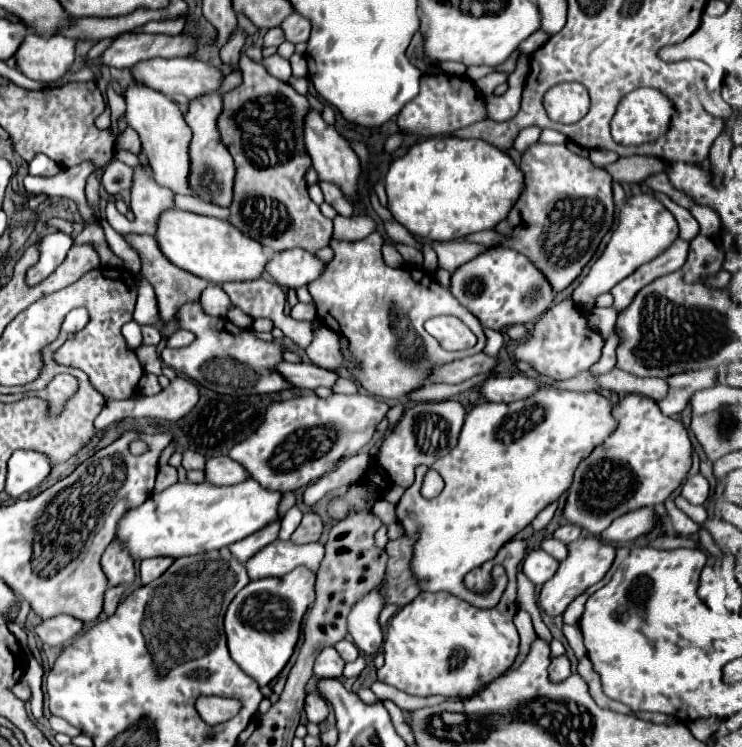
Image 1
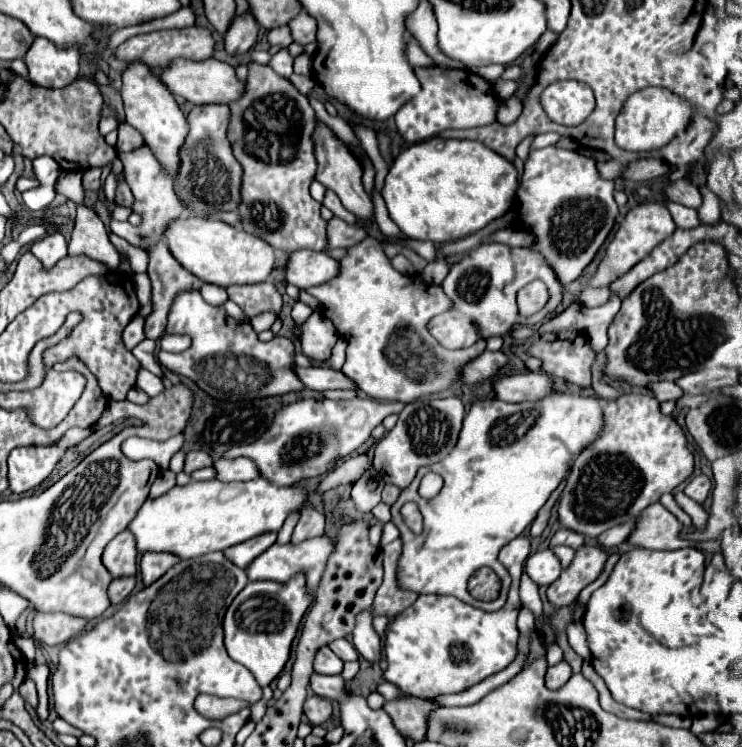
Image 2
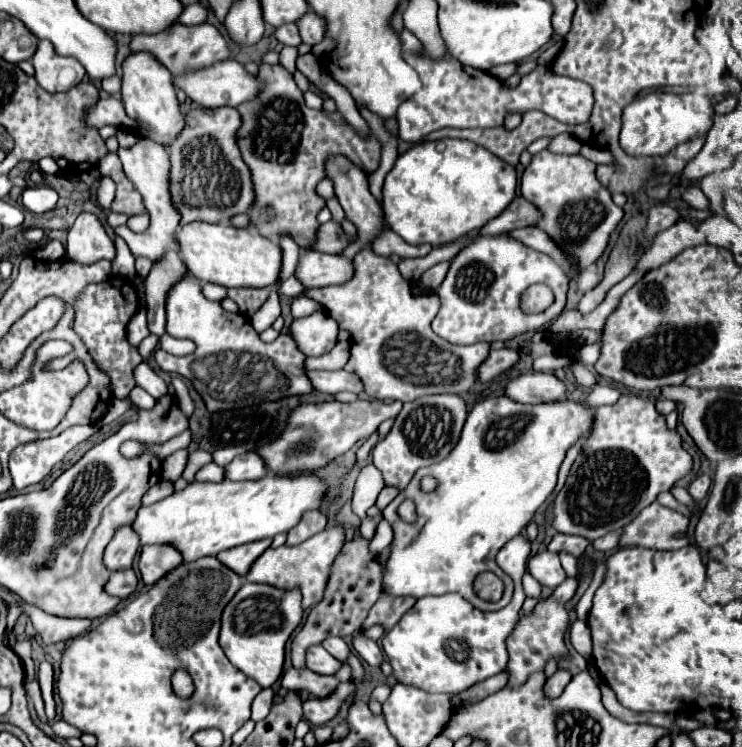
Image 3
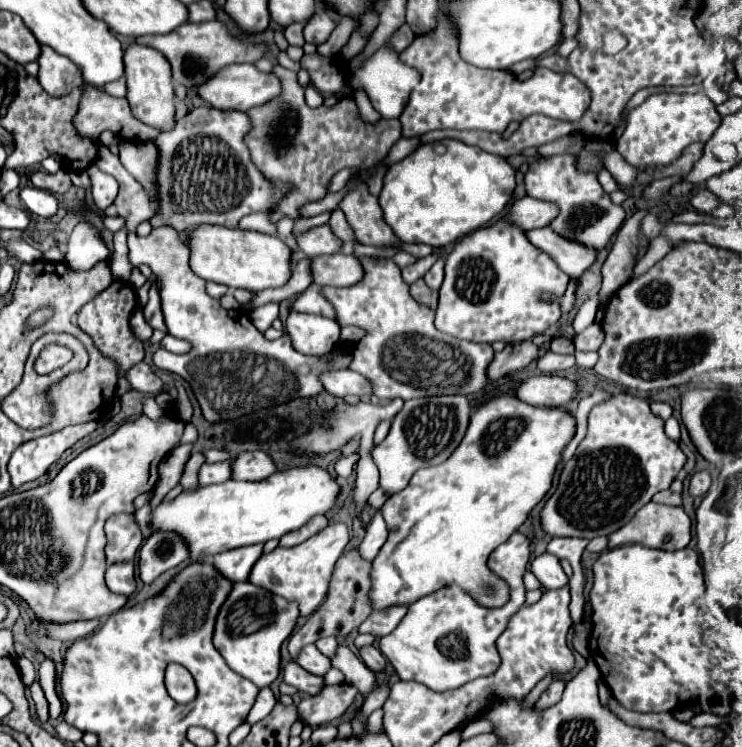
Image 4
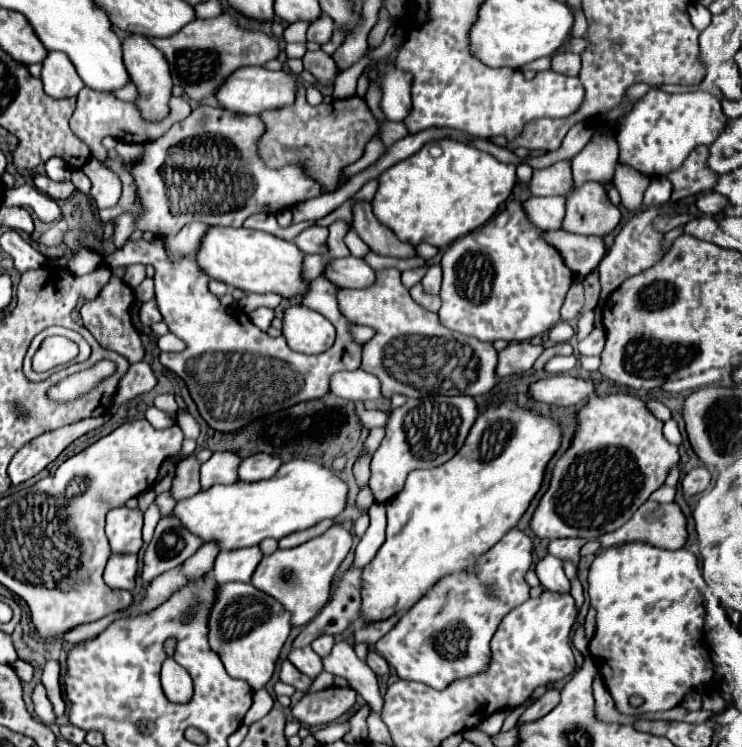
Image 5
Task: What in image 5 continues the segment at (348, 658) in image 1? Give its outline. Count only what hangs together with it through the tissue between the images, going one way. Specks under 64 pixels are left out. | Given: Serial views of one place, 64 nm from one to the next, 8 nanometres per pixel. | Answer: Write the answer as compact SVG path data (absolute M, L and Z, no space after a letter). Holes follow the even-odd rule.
M320 636L312 642L312 650L318 652L318 656L328 656L330 650L334 646L334 638L332 636Z

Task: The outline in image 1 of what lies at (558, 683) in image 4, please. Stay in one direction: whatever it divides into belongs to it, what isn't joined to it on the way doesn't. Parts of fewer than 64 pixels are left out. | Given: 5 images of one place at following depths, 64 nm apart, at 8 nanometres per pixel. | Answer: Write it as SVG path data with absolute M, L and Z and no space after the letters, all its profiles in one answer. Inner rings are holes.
M566 654L552 658L552 664L550 664L548 672L550 672L550 680L552 680L552 682L562 682L562 680L566 680L566 678L570 676L570 660L566 658Z

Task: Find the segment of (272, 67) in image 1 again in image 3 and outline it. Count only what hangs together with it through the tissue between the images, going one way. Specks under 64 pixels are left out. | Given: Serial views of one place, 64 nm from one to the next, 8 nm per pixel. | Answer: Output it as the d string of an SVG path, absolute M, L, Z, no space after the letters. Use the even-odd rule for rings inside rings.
M286 46L286 48L282 48L282 52L280 52L280 66L284 66L288 72L294 74L294 72L296 72L296 68L294 68L296 58L298 58L298 50Z

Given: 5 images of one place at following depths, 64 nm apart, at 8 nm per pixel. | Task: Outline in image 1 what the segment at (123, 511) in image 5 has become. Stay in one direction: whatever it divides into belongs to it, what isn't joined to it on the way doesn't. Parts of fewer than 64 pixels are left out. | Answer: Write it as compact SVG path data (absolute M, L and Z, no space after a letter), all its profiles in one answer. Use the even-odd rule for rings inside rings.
M116 542L106 548L100 566L102 566L102 572L104 572L106 580L108 580L108 586L132 584L132 580L136 576L132 558Z

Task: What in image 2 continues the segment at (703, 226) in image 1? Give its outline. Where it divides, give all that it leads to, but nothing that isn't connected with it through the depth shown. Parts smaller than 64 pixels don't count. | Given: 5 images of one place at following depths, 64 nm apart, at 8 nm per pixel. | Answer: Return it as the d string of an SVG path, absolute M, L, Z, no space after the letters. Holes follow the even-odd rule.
M702 186L700 188L702 192L702 206L698 208L698 218L700 218L700 224L718 224L718 212L720 212L720 200L714 192L708 190L708 186Z

